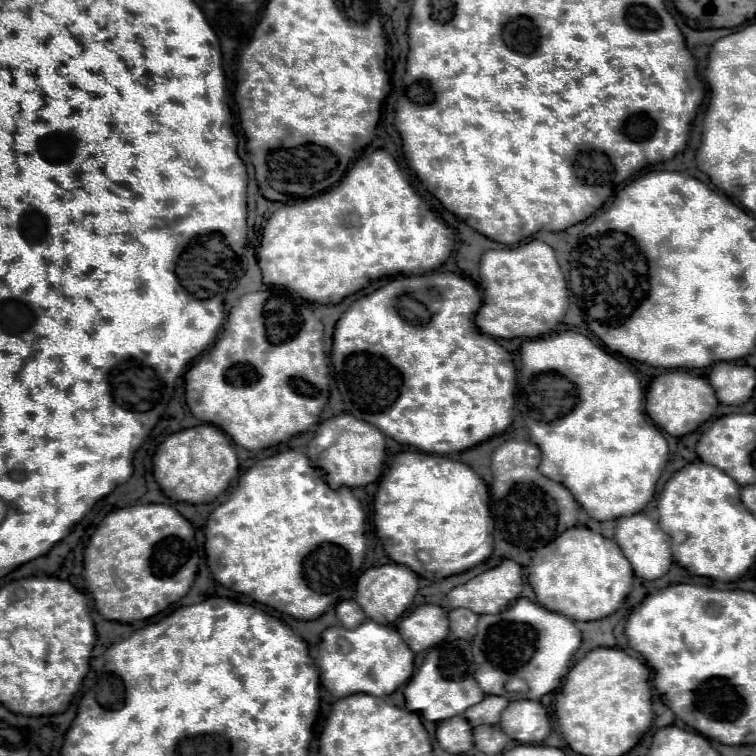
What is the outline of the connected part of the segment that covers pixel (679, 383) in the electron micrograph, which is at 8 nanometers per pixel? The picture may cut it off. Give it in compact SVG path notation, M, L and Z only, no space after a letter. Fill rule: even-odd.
M667 371L654 377L651 382L646 390L645 411L657 427L661 427L673 437L693 433L713 415L719 405L713 387L707 383L707 379L689 371Z

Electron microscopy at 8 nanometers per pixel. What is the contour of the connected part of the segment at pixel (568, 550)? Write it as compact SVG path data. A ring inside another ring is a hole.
M573 527L537 551L527 575L539 605L573 621L595 621L615 613L631 591L633 569L619 545L587 527Z

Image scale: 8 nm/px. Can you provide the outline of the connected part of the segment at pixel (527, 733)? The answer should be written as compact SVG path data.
M511 701L501 715L503 733L519 743L541 743L551 731L545 707L539 701Z

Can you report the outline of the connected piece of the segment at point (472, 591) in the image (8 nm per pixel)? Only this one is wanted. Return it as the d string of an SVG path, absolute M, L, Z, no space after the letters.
M507 559L501 565L473 577L465 585L455 587L449 595L449 607L465 607L477 615L499 613L507 603L519 597L523 587L521 567Z

